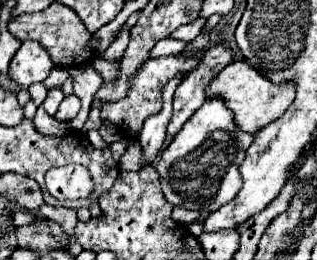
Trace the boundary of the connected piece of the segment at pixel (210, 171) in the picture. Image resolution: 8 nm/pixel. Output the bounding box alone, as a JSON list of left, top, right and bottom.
[156,95,252,213]

